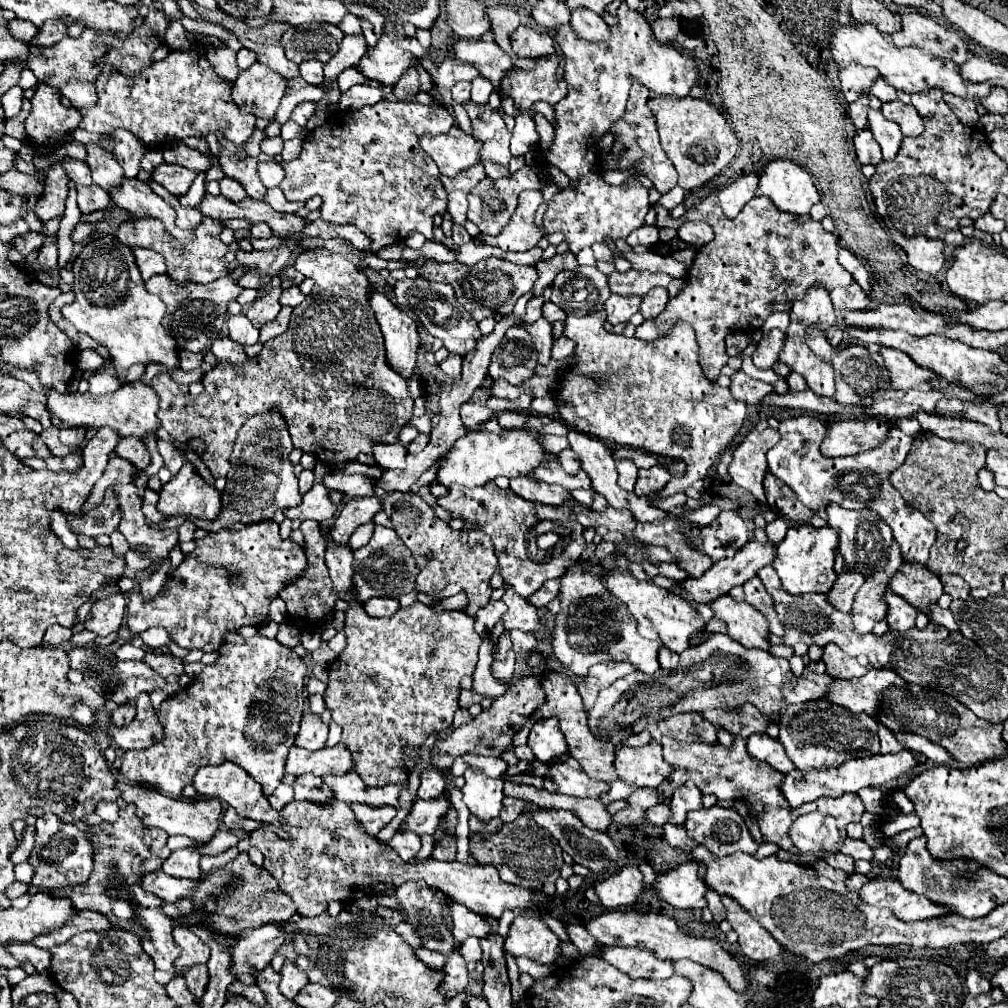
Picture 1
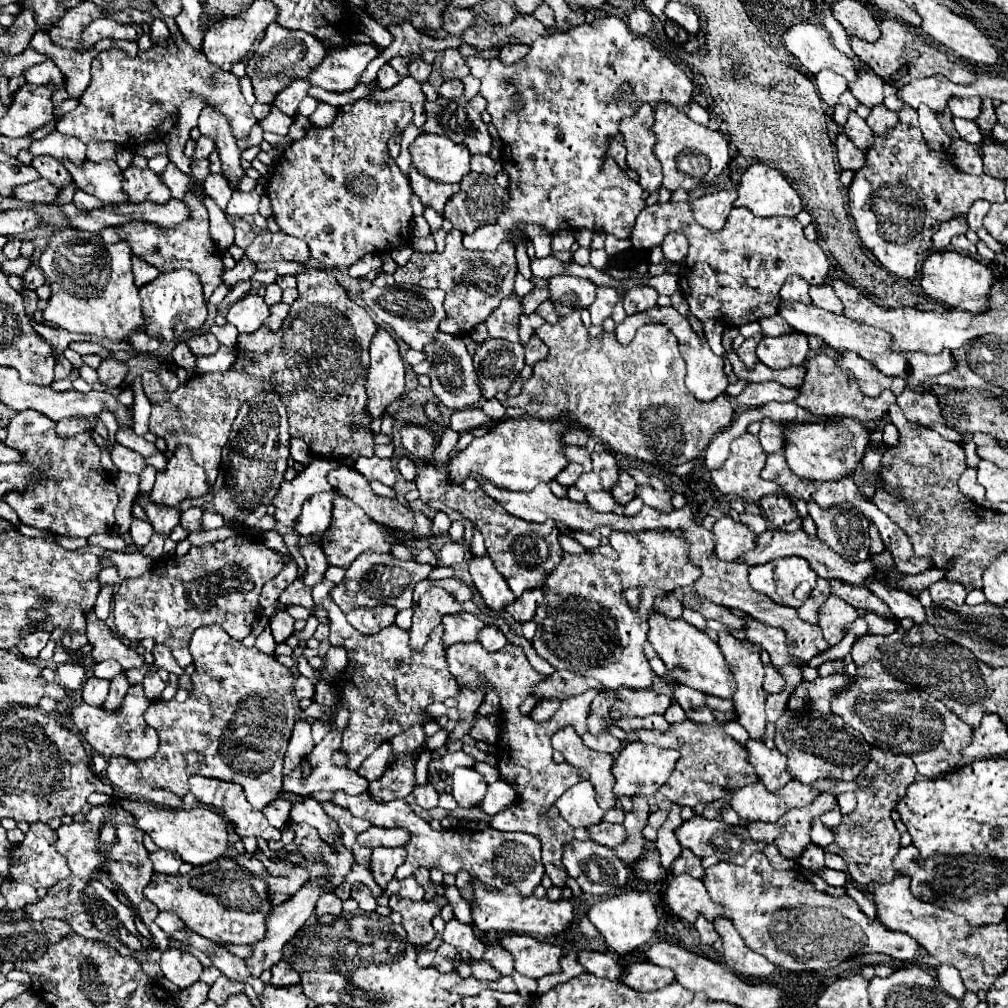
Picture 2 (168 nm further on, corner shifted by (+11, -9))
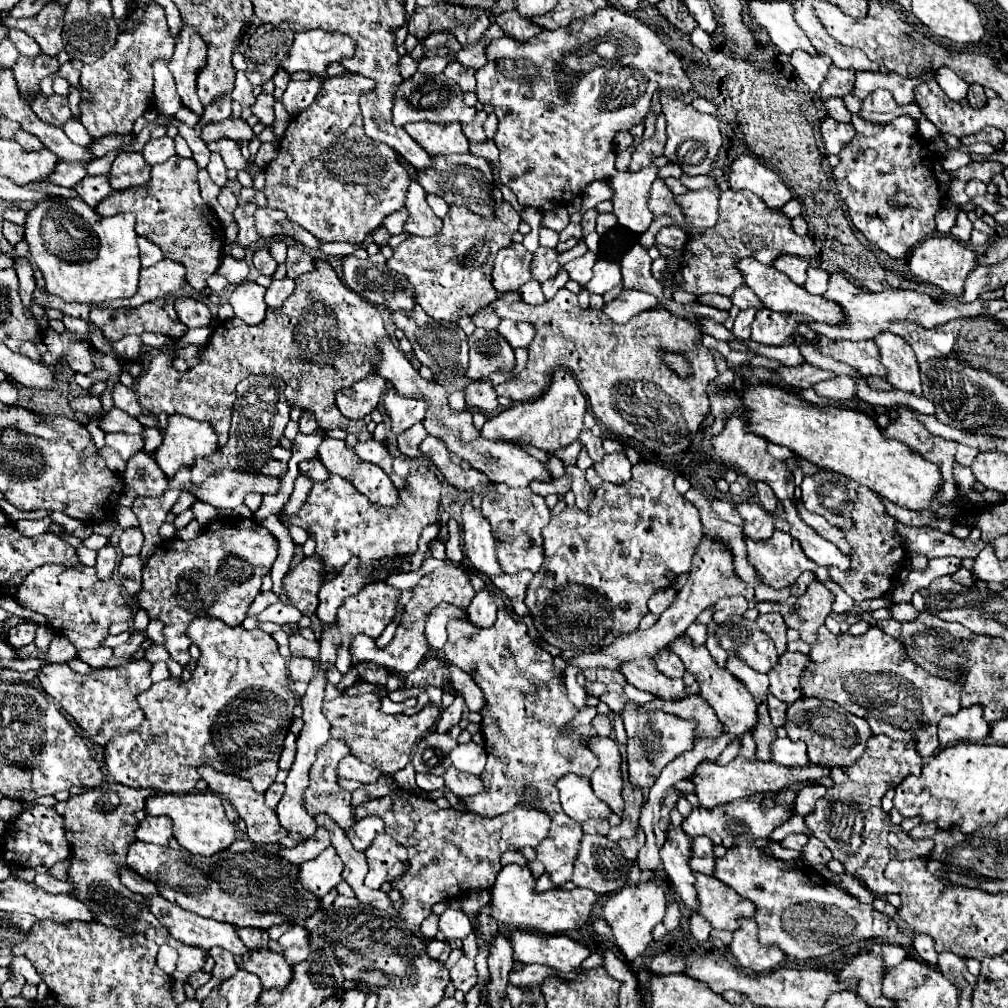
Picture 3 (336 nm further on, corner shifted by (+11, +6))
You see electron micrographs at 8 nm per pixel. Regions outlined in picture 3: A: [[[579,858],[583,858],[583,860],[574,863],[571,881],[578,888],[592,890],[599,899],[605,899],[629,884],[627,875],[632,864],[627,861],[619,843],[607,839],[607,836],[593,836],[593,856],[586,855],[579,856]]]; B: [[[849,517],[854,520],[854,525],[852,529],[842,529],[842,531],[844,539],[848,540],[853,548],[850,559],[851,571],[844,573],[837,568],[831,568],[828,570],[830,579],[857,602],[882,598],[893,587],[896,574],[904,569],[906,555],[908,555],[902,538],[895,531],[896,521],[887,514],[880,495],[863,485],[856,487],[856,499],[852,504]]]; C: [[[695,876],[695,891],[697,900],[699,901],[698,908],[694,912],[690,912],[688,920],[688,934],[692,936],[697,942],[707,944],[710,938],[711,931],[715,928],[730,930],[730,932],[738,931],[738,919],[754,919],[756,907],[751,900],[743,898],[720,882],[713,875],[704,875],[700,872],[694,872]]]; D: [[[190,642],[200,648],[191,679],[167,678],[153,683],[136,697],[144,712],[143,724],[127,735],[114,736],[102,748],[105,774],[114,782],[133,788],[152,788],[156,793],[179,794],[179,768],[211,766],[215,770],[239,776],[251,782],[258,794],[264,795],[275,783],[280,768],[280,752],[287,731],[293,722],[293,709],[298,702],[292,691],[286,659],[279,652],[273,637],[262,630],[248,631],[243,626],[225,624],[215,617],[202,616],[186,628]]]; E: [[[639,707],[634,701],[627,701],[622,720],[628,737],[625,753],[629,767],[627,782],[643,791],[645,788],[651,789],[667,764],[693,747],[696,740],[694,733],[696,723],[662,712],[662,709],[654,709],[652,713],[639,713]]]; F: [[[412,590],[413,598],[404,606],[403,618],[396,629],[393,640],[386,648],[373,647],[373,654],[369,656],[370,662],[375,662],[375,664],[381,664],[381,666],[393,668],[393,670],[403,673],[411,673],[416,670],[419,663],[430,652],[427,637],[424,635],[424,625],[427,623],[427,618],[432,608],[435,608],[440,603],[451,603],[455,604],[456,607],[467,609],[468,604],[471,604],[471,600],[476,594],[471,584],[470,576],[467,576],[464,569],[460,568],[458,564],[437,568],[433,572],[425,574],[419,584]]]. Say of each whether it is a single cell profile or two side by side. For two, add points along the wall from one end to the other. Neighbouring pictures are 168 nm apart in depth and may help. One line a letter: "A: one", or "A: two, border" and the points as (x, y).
A: one
B: one
C: two, border (693, 912), (702, 915), (714, 928)
D: one
E: one
F: one

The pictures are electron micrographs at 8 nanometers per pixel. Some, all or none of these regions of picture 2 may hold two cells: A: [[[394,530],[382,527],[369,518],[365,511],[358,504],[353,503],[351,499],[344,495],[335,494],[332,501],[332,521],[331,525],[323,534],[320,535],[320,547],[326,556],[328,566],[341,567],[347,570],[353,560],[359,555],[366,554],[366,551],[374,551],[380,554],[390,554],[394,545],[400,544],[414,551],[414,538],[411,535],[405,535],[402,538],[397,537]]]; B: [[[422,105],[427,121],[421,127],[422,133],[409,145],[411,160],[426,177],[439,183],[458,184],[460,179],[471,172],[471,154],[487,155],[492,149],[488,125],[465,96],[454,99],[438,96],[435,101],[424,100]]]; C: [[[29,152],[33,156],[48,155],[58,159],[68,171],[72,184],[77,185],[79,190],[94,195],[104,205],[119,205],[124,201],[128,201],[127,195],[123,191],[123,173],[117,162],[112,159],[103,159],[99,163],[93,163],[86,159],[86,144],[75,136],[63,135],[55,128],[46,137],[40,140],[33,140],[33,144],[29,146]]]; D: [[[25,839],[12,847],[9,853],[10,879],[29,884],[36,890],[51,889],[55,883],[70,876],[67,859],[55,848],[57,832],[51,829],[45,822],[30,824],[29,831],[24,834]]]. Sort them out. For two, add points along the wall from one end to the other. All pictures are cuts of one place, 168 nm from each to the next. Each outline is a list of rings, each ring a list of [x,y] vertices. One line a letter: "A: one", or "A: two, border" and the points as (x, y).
A: one
B: two, border (422, 132), (445, 135), (464, 145), (470, 154)
C: two, border (85, 157), (81, 163), (76, 163), (66, 158), (62, 161)
D: one

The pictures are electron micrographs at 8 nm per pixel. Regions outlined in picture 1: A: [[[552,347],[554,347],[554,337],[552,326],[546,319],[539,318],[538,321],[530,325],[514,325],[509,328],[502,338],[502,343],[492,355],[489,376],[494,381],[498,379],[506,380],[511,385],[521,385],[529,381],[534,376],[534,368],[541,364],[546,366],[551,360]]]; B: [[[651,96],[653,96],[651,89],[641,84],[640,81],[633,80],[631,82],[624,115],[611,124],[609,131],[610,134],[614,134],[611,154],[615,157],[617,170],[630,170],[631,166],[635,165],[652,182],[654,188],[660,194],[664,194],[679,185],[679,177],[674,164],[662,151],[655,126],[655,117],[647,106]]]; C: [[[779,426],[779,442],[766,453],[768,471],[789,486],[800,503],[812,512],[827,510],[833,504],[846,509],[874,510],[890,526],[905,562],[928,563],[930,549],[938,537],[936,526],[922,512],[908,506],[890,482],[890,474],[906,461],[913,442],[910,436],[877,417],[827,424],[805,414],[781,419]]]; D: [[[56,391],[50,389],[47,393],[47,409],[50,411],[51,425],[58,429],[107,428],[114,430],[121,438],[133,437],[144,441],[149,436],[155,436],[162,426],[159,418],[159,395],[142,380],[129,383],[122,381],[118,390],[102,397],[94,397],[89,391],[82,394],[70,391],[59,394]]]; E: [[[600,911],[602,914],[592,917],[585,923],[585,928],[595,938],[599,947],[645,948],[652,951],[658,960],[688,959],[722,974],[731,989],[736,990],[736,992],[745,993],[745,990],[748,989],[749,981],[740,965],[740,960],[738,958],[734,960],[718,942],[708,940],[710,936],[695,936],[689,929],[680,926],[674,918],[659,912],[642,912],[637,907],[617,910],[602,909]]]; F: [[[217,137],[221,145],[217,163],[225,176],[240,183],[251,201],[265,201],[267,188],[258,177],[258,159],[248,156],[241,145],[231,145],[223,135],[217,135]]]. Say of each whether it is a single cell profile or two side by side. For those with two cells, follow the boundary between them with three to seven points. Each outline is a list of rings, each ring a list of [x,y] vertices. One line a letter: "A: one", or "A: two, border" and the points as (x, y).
A: two, border (525, 325), (525, 330), (530, 336), (538, 363)
B: one
C: two, border (827, 424), (820, 450), (829, 457), (847, 456), (876, 448), (886, 440), (891, 424)
D: one
E: one
F: one

